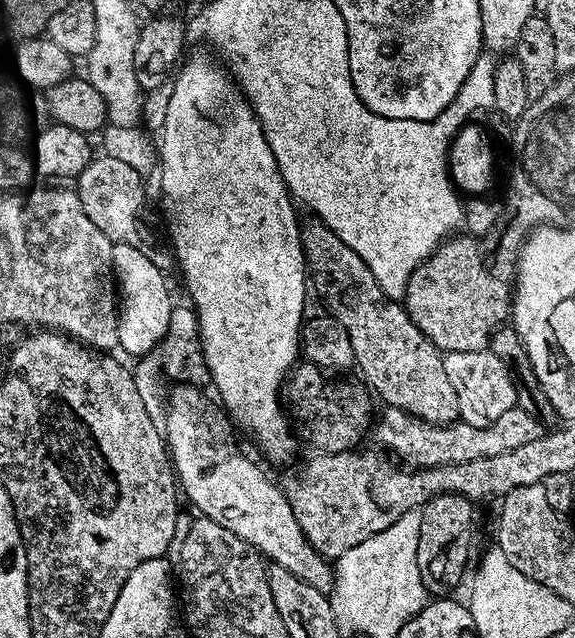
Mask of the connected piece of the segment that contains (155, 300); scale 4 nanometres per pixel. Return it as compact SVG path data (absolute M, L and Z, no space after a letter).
M117 243L113 246L113 269L117 284L117 299L121 304L119 311L119 347L127 350L134 357L145 357L159 346L169 329L169 317L173 300L167 288L168 276L153 265L141 249L133 249L133 245Z

